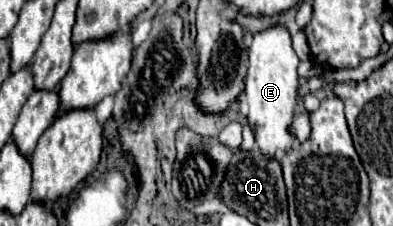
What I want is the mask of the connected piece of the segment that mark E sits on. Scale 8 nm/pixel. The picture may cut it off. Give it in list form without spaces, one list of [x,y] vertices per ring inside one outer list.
[[[284,25],[268,27],[264,31],[254,33],[250,49],[250,67],[246,75],[246,101],[250,107],[248,123],[254,129],[256,143],[266,157],[274,157],[278,149],[286,149],[294,143],[294,137],[288,133],[288,125],[292,123],[292,113],[296,107],[296,91],[298,91],[298,55],[292,47],[290,31]]]

